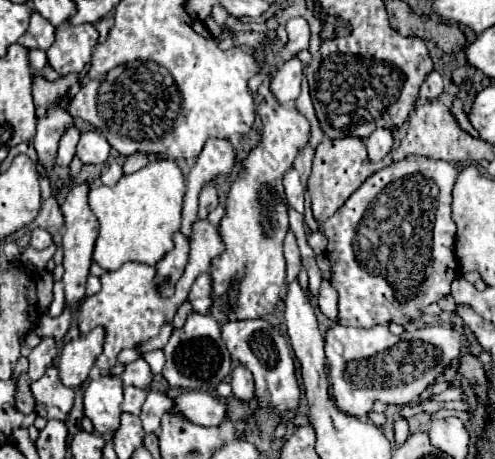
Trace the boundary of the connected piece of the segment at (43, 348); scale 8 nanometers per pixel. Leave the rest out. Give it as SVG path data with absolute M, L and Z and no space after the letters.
M43 338L41 344L37 348L33 348L31 354L27 356L27 360L29 360L27 374L29 374L29 378L39 380L43 376L43 372L53 364L57 354L59 354L57 340L55 338Z

